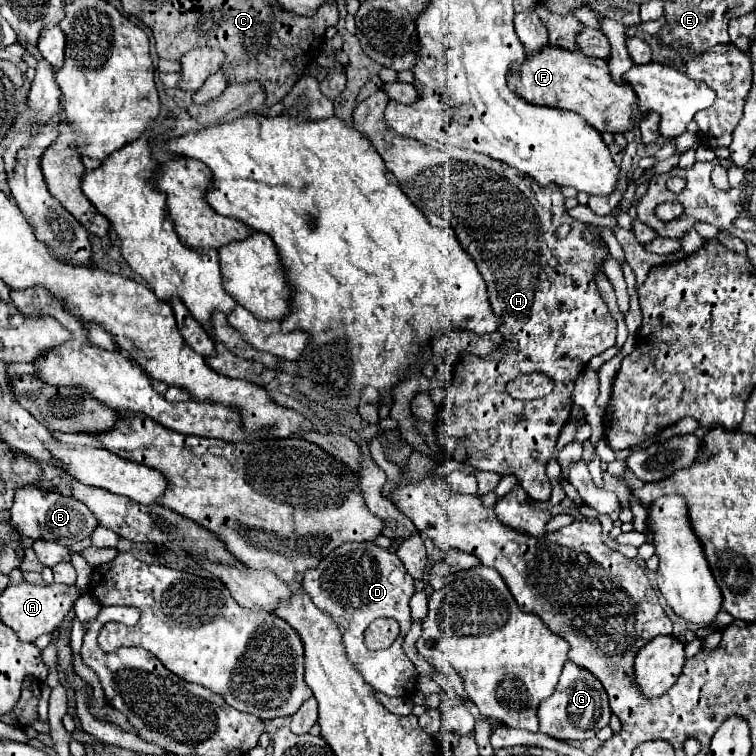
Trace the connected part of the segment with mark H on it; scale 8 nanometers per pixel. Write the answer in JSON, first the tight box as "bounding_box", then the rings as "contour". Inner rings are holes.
{"bounding_box":[353,90,617,502],"contour":[[[377,90],[373,96],[359,102],[353,110],[353,126],[377,148],[387,168],[399,180],[405,196],[425,214],[425,218],[433,226],[439,224],[455,230],[461,248],[475,260],[483,280],[487,282],[491,308],[497,316],[503,318],[503,346],[489,358],[467,356],[455,366],[455,374],[445,400],[449,406],[449,424],[437,422],[437,440],[449,458],[461,464],[469,464],[475,470],[513,474],[531,498],[545,502],[551,498],[551,482],[545,474],[545,466],[553,456],[561,428],[571,418],[571,394],[575,380],[593,356],[615,344],[617,322],[593,280],[597,264],[603,264],[605,248],[593,242],[585,242],[583,228],[589,228],[597,238],[601,238],[601,234],[591,224],[585,226],[567,214],[565,196],[561,194],[559,186],[551,184],[541,188],[519,170],[489,156],[465,154],[461,158],[451,158],[436,148],[411,138],[403,138],[393,130],[383,128],[383,106],[387,102],[389,96],[383,94],[383,90]],[[565,222],[571,224],[571,232],[565,240],[559,240],[555,234],[557,228]],[[529,372],[541,372],[549,376],[555,382],[553,392],[537,400],[511,398],[505,390],[507,382]]]}

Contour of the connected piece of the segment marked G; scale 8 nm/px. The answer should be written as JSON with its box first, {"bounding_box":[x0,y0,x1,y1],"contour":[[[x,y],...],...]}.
{"bounding_box":[537,662,611,742],"contour":[[[565,662],[555,694],[551,694],[547,700],[539,704],[537,716],[539,716],[539,732],[543,734],[549,734],[563,742],[589,740],[597,730],[609,724],[611,708],[609,708],[609,698],[605,694],[603,684],[593,674],[577,666],[575,662]]]}

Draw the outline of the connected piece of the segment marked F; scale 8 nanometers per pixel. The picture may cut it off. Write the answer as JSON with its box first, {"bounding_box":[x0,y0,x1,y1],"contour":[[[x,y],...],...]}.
{"bounding_box":[509,46,647,132],"contour":[[[545,46],[535,56],[525,58],[525,62],[515,72],[517,76],[509,76],[509,88],[513,88],[517,96],[529,104],[577,112],[597,132],[631,132],[641,124],[647,112],[639,110],[637,94],[633,94],[629,84],[613,82],[607,62],[601,60],[599,64],[591,64],[591,60],[593,58],[587,58],[581,50],[567,52],[555,46]]]}

